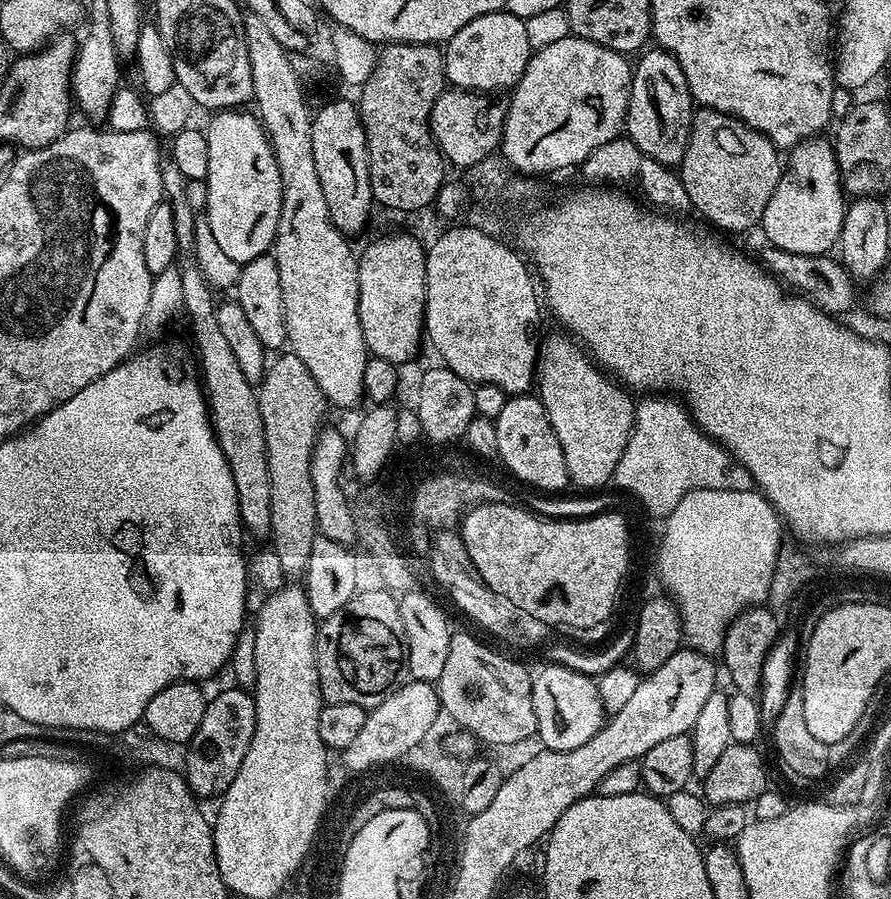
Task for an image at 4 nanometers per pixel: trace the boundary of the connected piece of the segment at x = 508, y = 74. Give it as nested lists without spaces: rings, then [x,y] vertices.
[[[509,12],[482,14],[470,22],[466,22],[466,26],[462,26],[462,30],[458,30],[458,34],[454,34],[443,45],[445,81],[451,87],[462,88],[465,92],[496,94],[499,93],[499,88],[512,90],[522,78],[528,60],[534,51],[534,43],[532,44],[531,38],[528,37],[528,28],[524,24],[527,23],[521,17]]]

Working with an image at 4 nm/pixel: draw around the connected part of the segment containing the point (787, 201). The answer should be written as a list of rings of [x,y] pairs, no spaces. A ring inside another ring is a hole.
[[[814,138],[791,149],[786,156],[786,167],[780,173],[774,195],[766,202],[766,214],[762,214],[759,227],[764,228],[767,243],[790,254],[822,256],[831,253],[840,243],[840,231],[846,211],[846,193],[840,179],[840,167],[836,161],[836,150],[831,139]]]

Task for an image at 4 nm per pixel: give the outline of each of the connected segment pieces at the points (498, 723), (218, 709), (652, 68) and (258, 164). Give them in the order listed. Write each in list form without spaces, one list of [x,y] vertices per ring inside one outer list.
[[[457,631],[453,633],[450,640],[449,653],[446,654],[445,667],[442,670],[442,674],[436,681],[436,689],[439,694],[439,700],[441,709],[446,716],[450,716],[457,724],[459,729],[465,732],[471,733],[475,736],[477,741],[481,743],[488,743],[489,747],[502,746],[502,745],[514,745],[520,744],[521,742],[528,740],[536,736],[536,719],[534,718],[534,702],[532,701],[532,678],[533,673],[528,672],[527,668],[522,666],[520,663],[500,654],[495,654],[494,651],[490,650],[486,645],[476,640],[472,635],[466,632]]]
[[[239,686],[231,687],[208,700],[206,710],[202,714],[202,726],[198,726],[190,741],[182,775],[188,781],[192,795],[197,798],[223,796],[230,782],[234,782],[234,778],[238,775],[238,766],[242,766],[242,758],[246,758],[250,738],[254,738],[255,695]]]
[[[659,46],[649,47],[640,58],[640,61],[635,61],[632,70],[632,89],[626,121],[627,139],[633,140],[638,150],[642,150],[642,154],[649,156],[654,162],[679,166],[686,154],[694,111],[686,74],[682,74],[682,66],[678,66],[672,53]]]
[[[220,110],[215,113],[216,116],[209,122],[208,128],[206,127],[206,135],[208,138],[208,145],[210,146],[210,170],[208,171],[208,178],[206,187],[208,193],[204,196],[204,204],[208,207],[206,219],[210,226],[210,231],[214,234],[215,241],[219,243],[220,249],[227,257],[234,260],[234,262],[241,266],[249,264],[254,258],[265,255],[275,245],[276,231],[278,230],[278,218],[282,214],[282,178],[278,174],[278,162],[274,158],[274,150],[272,144],[268,140],[268,134],[264,131],[264,125],[260,123],[259,119],[251,111],[248,110]]]

